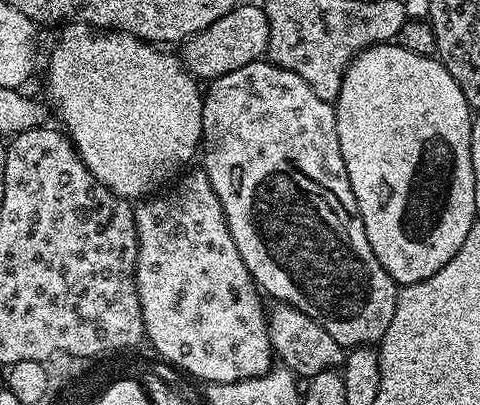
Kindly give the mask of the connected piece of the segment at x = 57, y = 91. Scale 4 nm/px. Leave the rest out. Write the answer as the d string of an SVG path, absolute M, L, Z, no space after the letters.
M68 24L61 30L63 31L59 34L50 52L46 70L46 94L49 98L47 101L50 106L50 101L52 101L52 106L56 109L57 116L60 117L59 125L72 141L72 145L76 147L76 151L80 153L80 159L86 164L86 168L107 190L112 190L119 198L125 200L133 200L132 198L140 200L151 195L153 191L160 188L155 188L155 186L162 185L172 173L175 175L177 171L184 168L179 168L179 166L186 165L195 154L197 157L198 147L202 142L200 133L202 132L202 104L204 103L201 87L196 87L199 86L197 79L189 74L183 61L178 60L177 55L175 58L174 55L164 51L167 49L150 42L142 42L132 34L99 32L80 24Z

